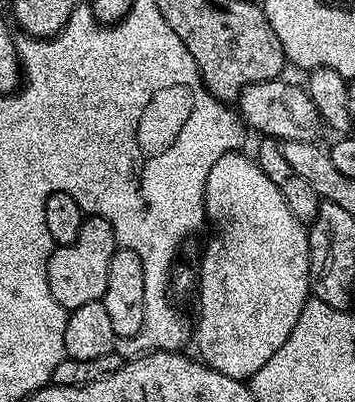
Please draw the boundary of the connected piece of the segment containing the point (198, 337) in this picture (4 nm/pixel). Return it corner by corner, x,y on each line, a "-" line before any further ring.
232,152
221,156
221,160
217,160
217,164
213,164
213,168
209,170
209,176
205,182
205,200
203,201
205,218
208,223
215,225
215,238
211,238
207,242
207,247
203,250
203,263
199,266
199,274
197,270
197,286
199,282
199,331
194,331
193,346
199,349
198,357
203,365
213,368
217,372
221,372
221,376
233,376
240,380
250,380
265,363
269,360
269,356
273,356
273,352
277,352
277,348
281,348
281,344
285,344
285,340
289,340
289,332
293,332
293,324
297,324
297,320
303,311
303,305
308,300
310,291
310,272
309,264
309,240
307,239
308,227
301,220
297,220
297,216
293,216
293,212
289,212
289,204
285,204
285,196
281,196
281,188
277,188
277,184
273,184
273,180
269,180
269,176
265,176
265,172
261,172
258,161
254,157
246,158
243,152

